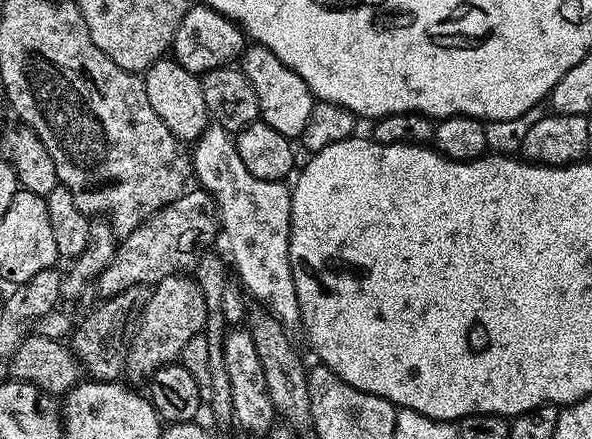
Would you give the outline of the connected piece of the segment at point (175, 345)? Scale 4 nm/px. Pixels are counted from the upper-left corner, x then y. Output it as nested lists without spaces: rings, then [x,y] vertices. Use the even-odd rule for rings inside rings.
[[[177,273],[166,277],[149,294],[148,304],[136,326],[136,336],[128,350],[126,364],[127,374],[143,380],[151,377],[160,367],[167,363],[175,363],[182,353],[182,345],[190,341],[192,335],[199,335],[204,330],[206,321],[206,301],[202,297],[202,289],[198,289],[195,278],[187,274]]]

